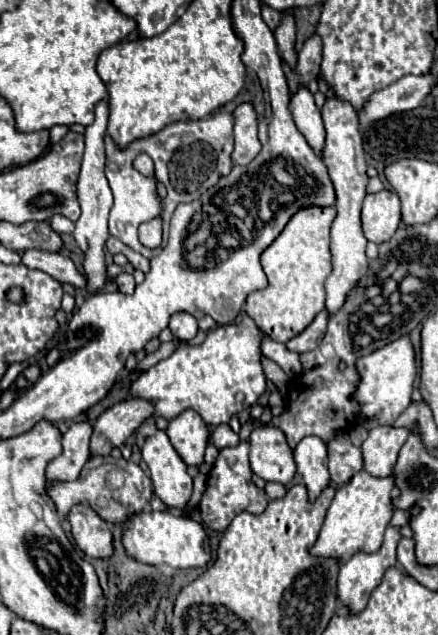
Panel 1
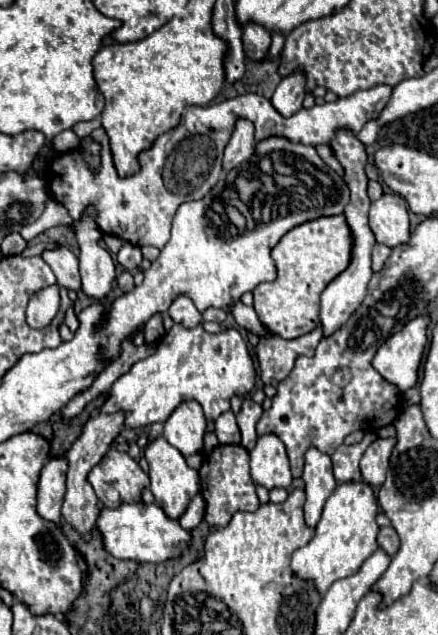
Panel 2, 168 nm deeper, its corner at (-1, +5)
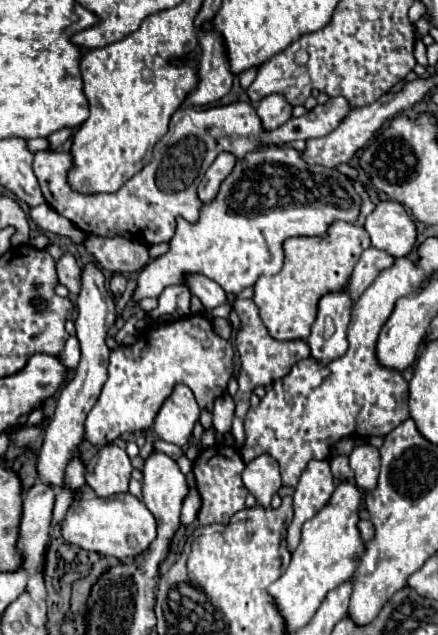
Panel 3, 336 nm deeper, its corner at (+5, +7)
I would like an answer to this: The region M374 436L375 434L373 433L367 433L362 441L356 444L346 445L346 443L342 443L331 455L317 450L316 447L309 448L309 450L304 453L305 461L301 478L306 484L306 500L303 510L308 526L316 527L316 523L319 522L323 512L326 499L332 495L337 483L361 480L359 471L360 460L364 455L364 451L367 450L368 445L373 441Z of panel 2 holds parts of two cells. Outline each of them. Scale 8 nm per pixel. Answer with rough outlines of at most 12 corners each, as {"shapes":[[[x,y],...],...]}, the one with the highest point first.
{"shapes":[[[375,434],[331,454],[337,483],[361,480],[360,460]],[[312,447],[301,477],[308,526],[316,527],[326,499],[336,489],[331,455]]]}

